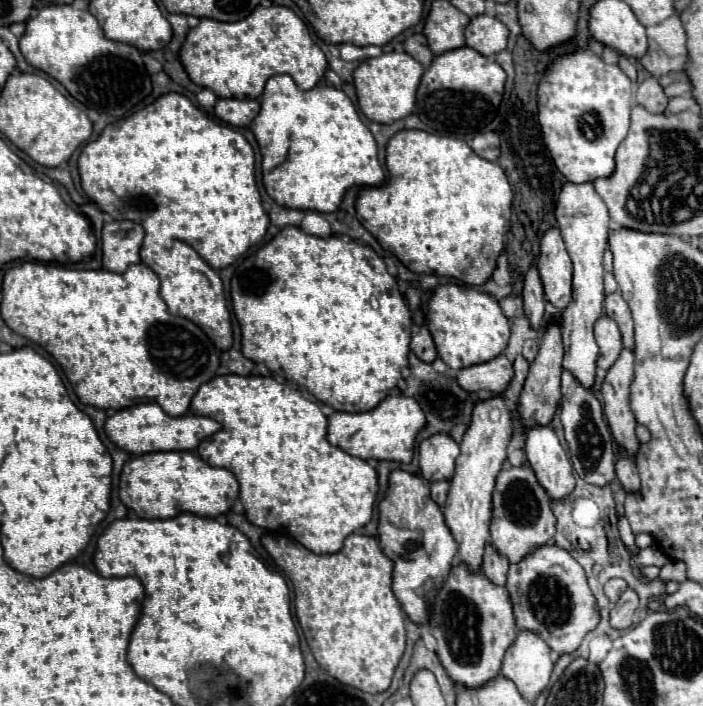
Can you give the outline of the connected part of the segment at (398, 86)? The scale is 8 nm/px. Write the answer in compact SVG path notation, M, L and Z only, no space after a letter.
M389 52L377 58L367 58L353 72L353 84L357 90L357 102L363 114L379 124L393 124L395 120L411 116L415 108L417 86L423 76L423 66L407 52Z

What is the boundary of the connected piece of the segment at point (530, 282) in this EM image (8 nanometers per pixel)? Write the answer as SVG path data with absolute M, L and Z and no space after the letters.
M533 264L529 272L525 274L525 288L523 288L523 306L525 306L525 316L529 318L531 326L537 330L539 322L543 322L543 312L545 312L545 294L543 286L537 274L537 266Z

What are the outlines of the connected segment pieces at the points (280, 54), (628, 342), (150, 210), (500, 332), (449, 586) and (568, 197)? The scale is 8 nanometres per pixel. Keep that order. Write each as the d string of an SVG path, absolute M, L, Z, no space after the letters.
M257 6L247 18L239 22L219 22L219 20L209 20L203 18L197 28L191 28L183 48L181 48L181 62L189 74L189 78L213 90L219 98L259 98L263 94L265 82L275 76L275 74L289 74L295 78L295 84L301 90L311 90L315 88L323 78L325 72L329 70L327 58L323 50L313 42L307 24L287 6Z
M613 292L605 298L605 312L619 324L619 330L623 336L623 346L627 350L635 350L635 346L633 346L633 318L631 318L631 310L629 310L627 302L623 300L621 292Z
M169 92L169 94L161 96L161 98L157 98L153 104L145 106L143 110L135 112L133 116L129 116L125 120L119 120L115 124L109 124L95 142L89 142L83 148L81 156L79 156L79 174L81 174L81 188L85 190L85 194L103 212L107 212L113 220L135 220L135 222L139 222L143 226L145 238L143 246L141 246L141 260L143 260L143 264L151 266L151 270L155 270L155 274L159 276L159 280L161 280L161 298L167 302L167 308L171 310L171 314L179 314L179 316L195 322L199 328L203 328L203 332L211 340L215 338L215 346L219 350L229 350L231 344L233 344L233 338L231 338L231 320L229 320L229 312L227 312L227 300L225 292L223 292L223 282L219 278L219 270L229 266L229 264L233 264L253 244L259 244L263 240L263 236L267 232L267 224L269 224L269 216L265 214L265 210L261 206L261 194L257 190L255 154L253 154L251 144L245 140L245 136L241 132L229 128L228 125L209 118L205 112L201 112L197 106L193 106L189 98L185 98L185 96L177 94L177 92Z
M439 284L427 306L429 330L435 340L437 354L449 368L461 370L467 366L483 364L505 352L511 328L499 302L493 296L479 292L471 286Z
M465 564L451 568L433 604L429 628L437 640L435 652L447 676L465 688L481 688L501 672L503 654L517 632L507 590L495 586L483 572L469 572Z
M565 184L559 194L559 206L555 210L561 236L565 240L567 252L573 260L573 300L563 310L561 334L563 334L563 370L583 386L591 388L595 382L595 368L599 346L593 338L593 324L603 312L603 252L609 246L609 226L611 218L607 214L605 202L595 194L595 188L587 184Z

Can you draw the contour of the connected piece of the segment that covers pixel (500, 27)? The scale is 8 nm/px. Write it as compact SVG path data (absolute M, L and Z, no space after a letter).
M487 14L471 18L471 24L465 30L467 46L471 46L473 50L487 58L507 48L507 36L509 36L507 26Z

